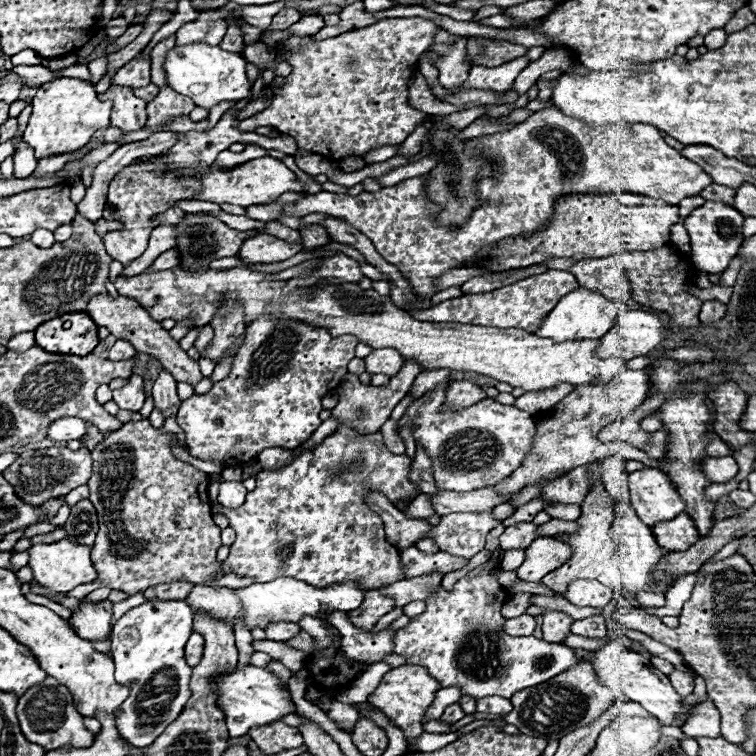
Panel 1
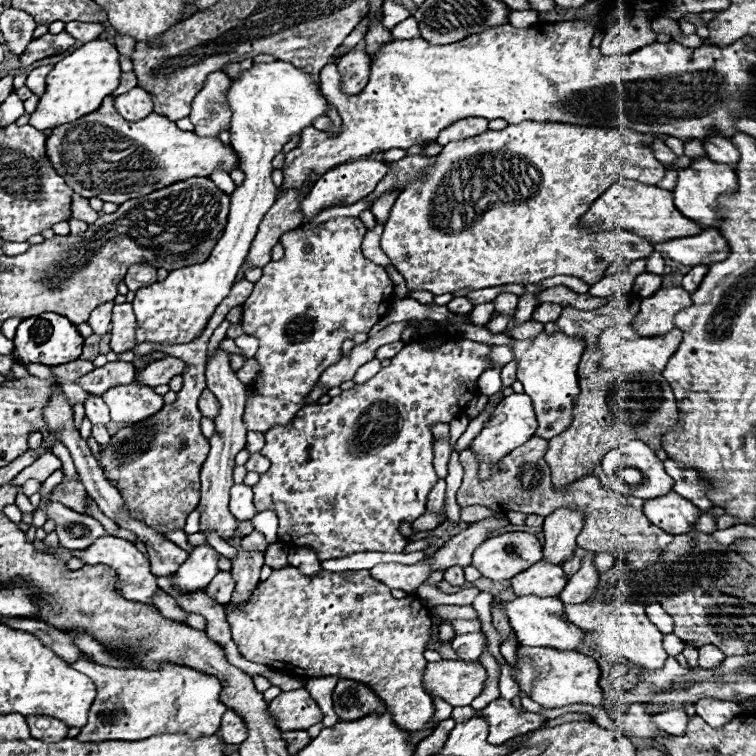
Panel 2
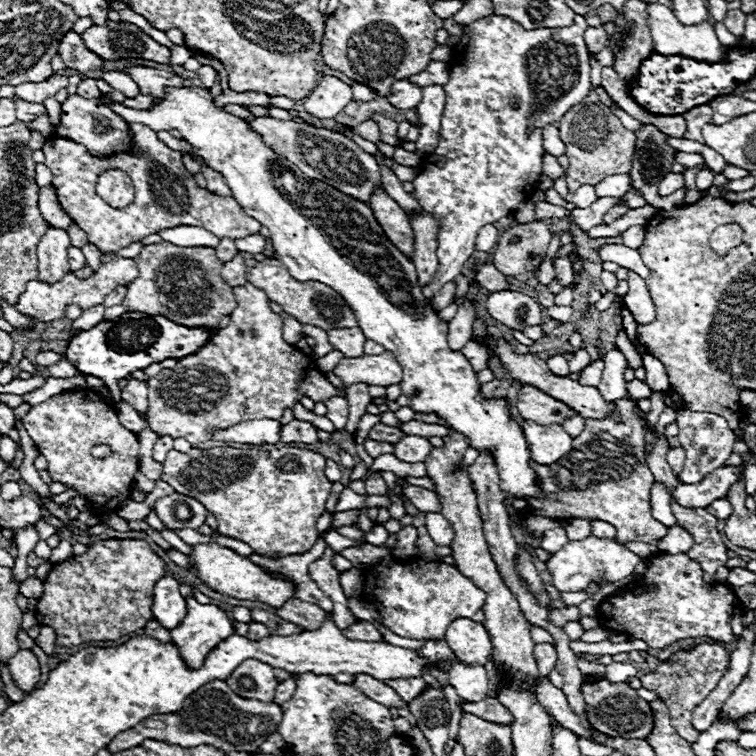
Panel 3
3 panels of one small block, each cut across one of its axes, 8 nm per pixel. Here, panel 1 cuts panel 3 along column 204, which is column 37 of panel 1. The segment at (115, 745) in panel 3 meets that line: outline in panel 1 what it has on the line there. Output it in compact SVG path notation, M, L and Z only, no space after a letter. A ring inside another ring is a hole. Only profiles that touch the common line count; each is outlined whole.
M46 678L42 684L28 688L28 692L18 698L16 714L26 740L42 746L44 750L56 750L64 746L88 748L94 742L94 734L84 728L84 716L74 708L68 688L58 684L54 678Z

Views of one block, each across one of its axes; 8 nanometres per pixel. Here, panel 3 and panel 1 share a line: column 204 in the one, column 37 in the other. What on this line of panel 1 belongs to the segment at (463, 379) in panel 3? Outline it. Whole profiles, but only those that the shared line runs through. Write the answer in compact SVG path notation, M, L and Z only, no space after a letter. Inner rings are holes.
M58 78L42 84L32 100L32 106L34 110L22 140L36 152L36 160L76 152L90 142L96 130L111 125L112 102L100 102L94 86L78 78Z

